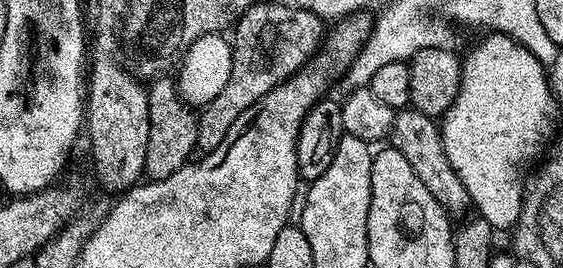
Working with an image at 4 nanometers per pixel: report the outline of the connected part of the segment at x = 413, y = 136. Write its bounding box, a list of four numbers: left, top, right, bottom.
[388,106,471,218]

